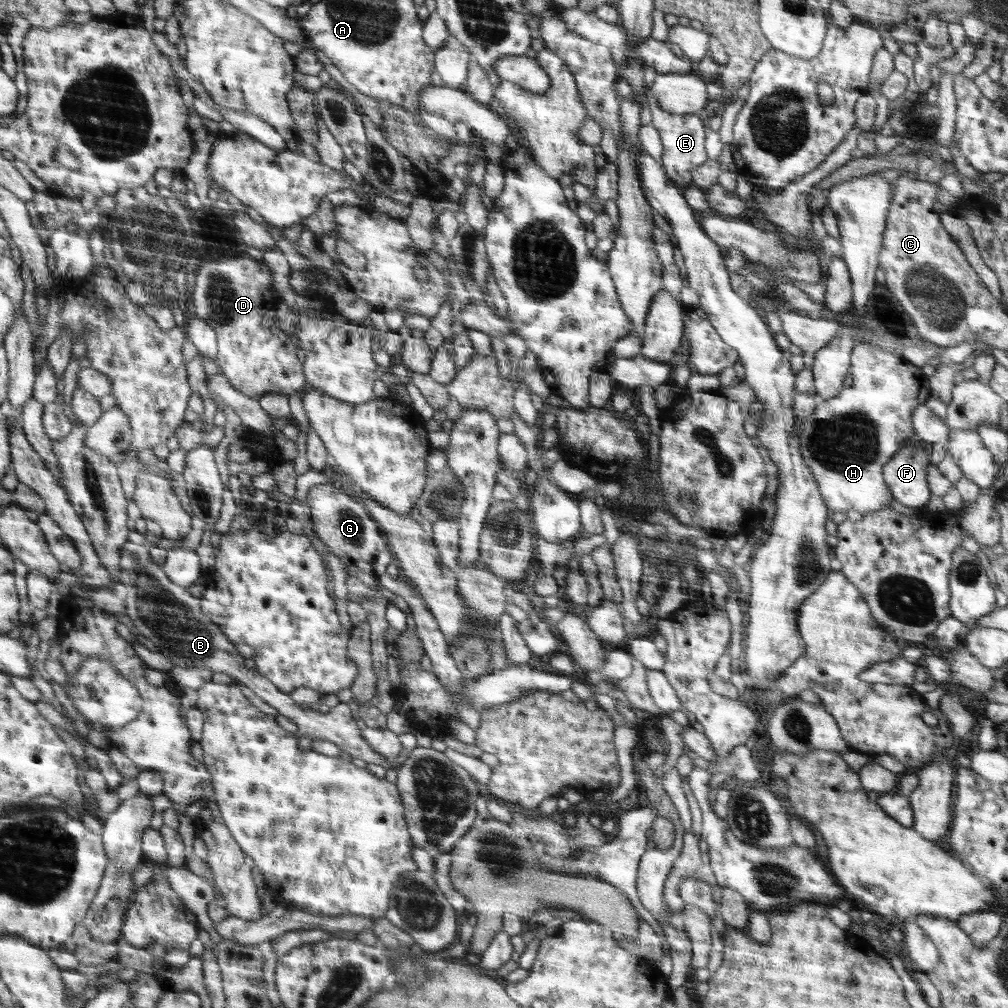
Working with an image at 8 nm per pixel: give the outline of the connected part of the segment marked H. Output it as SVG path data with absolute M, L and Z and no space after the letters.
M862 342L856 344L851 355L849 373L854 377L854 382L833 399L819 400L814 412L805 418L798 438L804 462L813 479L816 479L818 490L829 511L846 514L855 510L864 516L891 508L894 498L883 477L884 464L914 434L912 411L925 404L931 396L931 390L929 377L924 376L923 368L917 368L902 356Z

